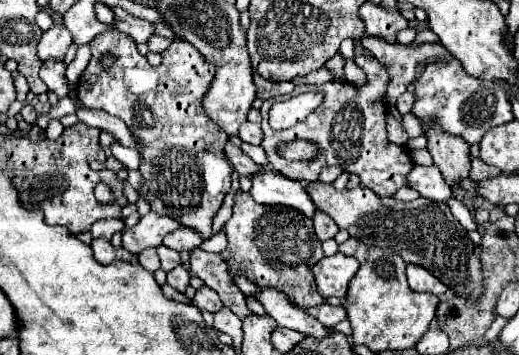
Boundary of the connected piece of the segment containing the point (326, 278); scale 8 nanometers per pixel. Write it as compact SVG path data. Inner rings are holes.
M337 252L335 256L319 260L319 264L315 264L311 268L315 274L317 292L323 298L329 298L329 296L345 298L349 280L355 276L359 266L361 264L353 256L345 256L341 252Z

